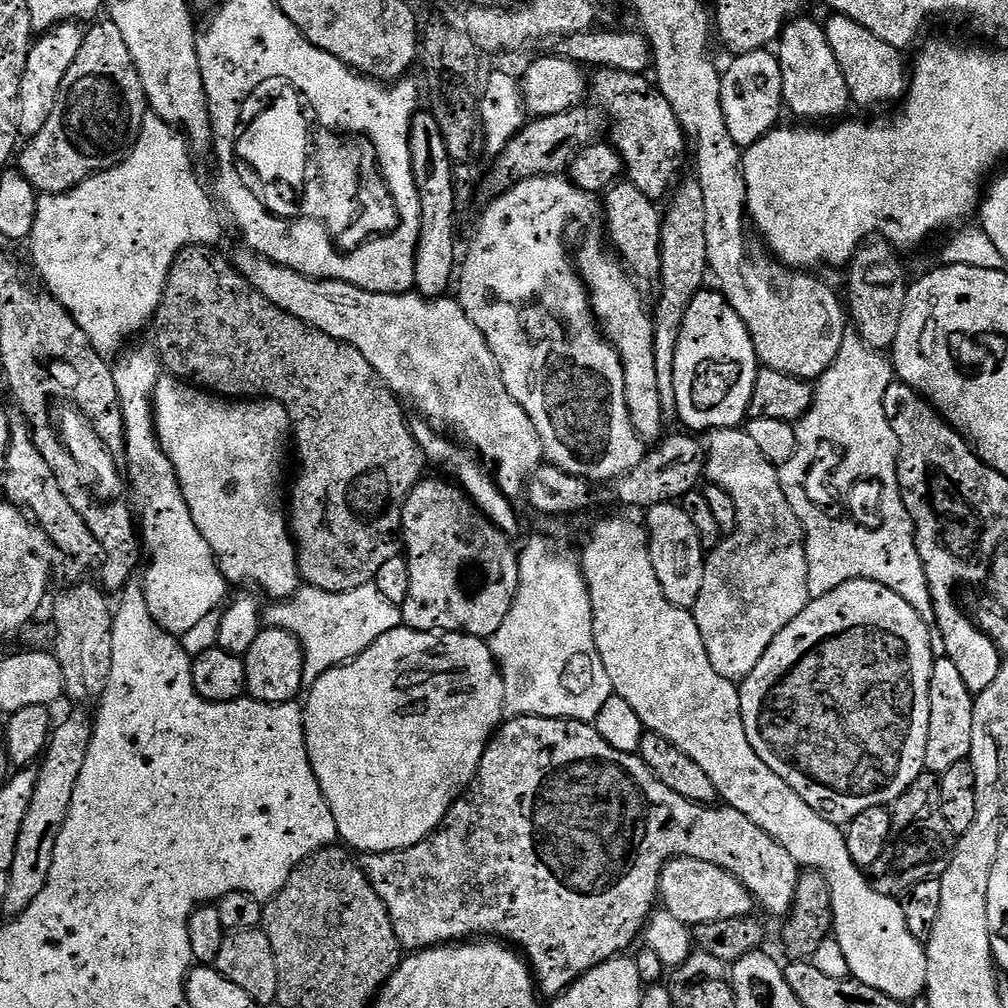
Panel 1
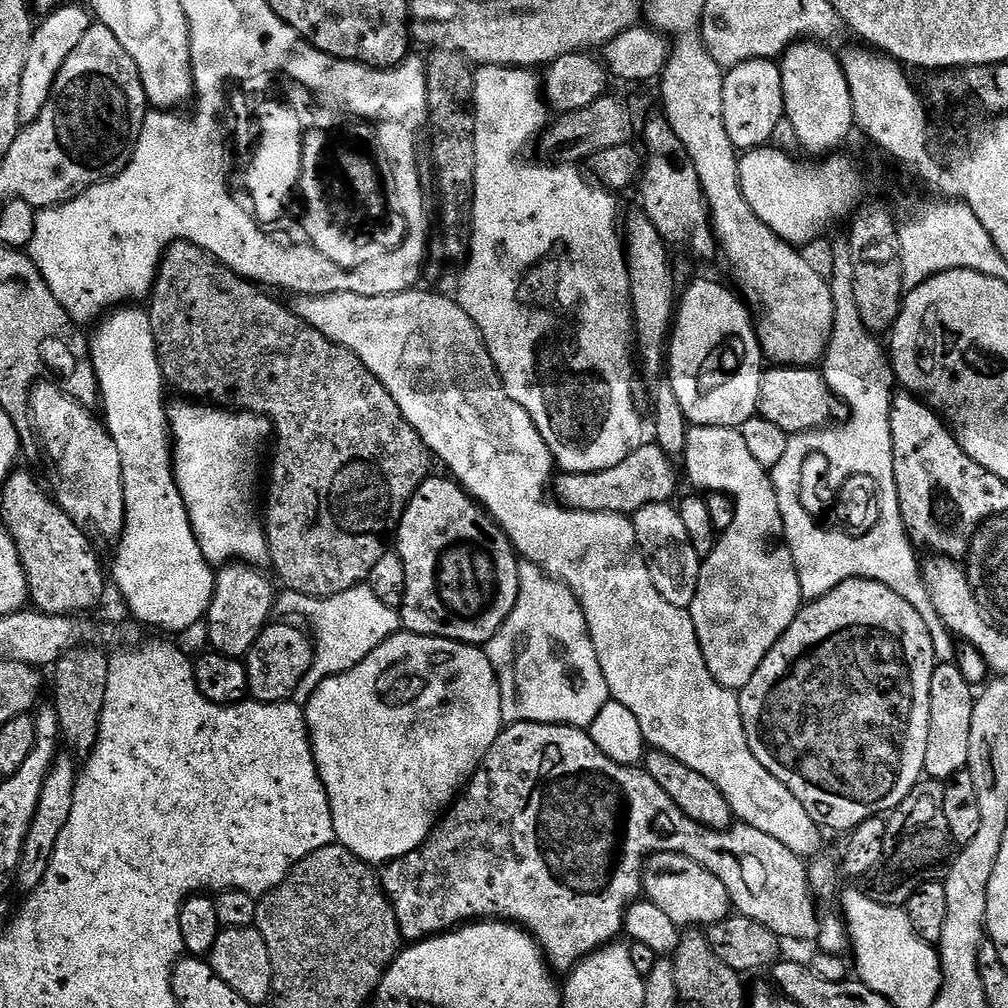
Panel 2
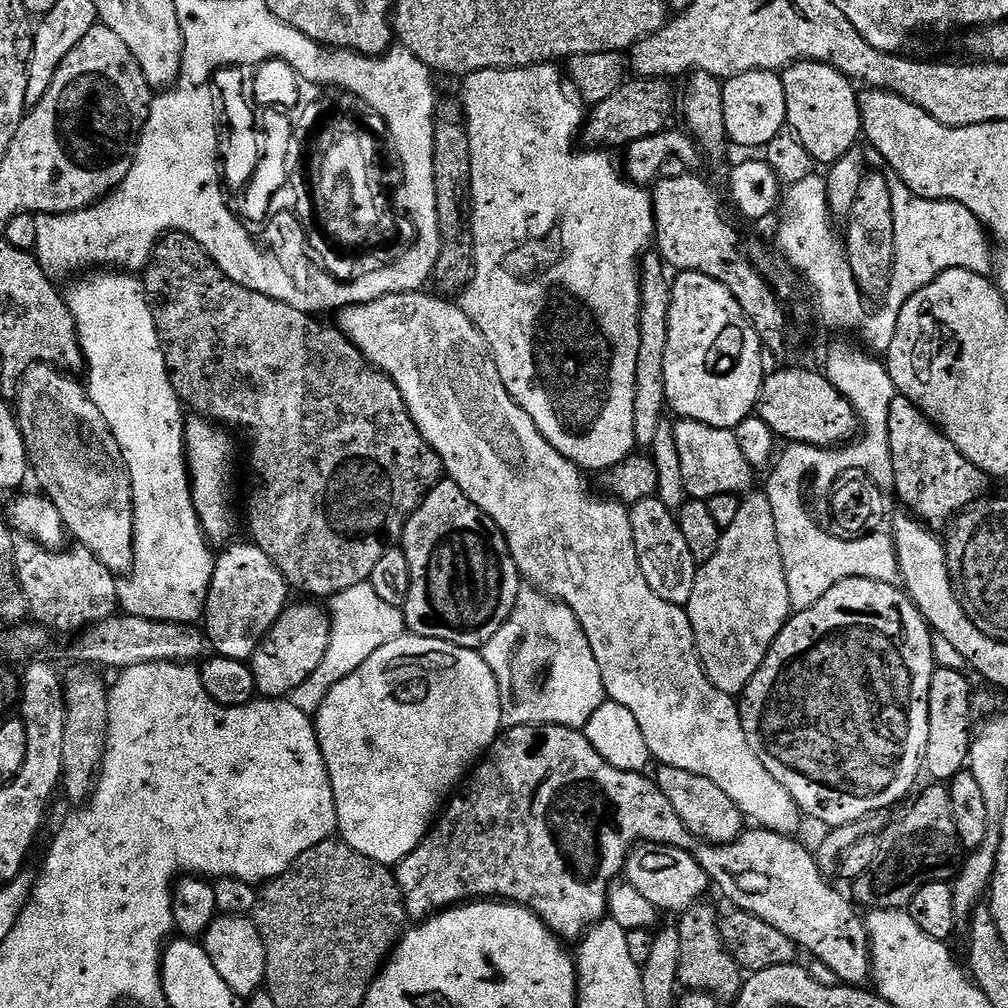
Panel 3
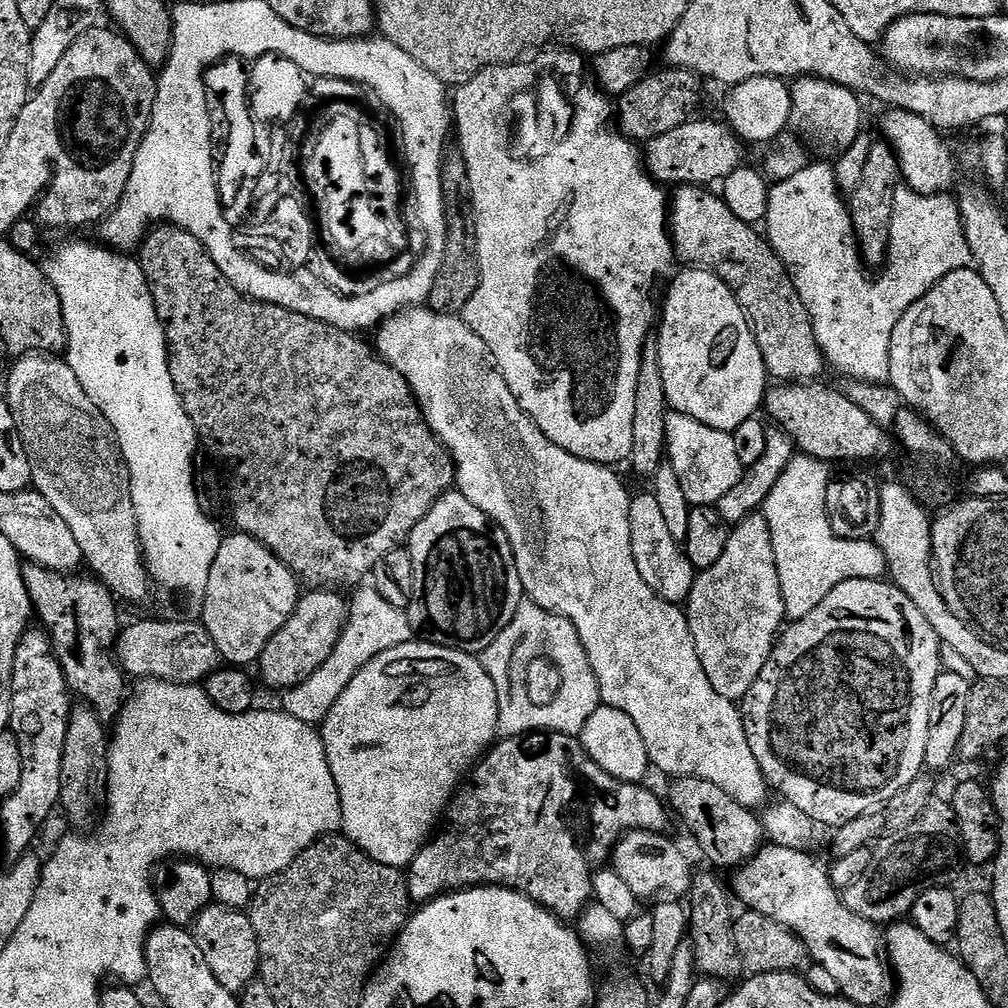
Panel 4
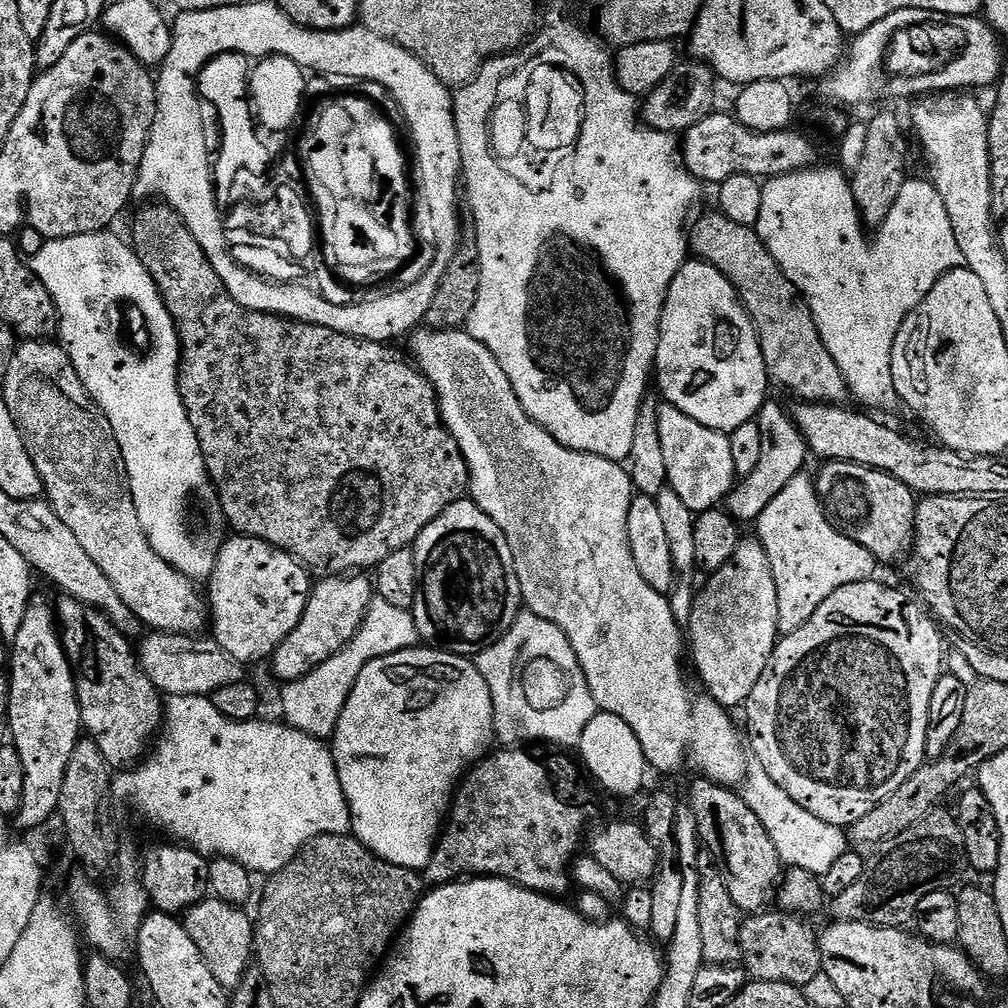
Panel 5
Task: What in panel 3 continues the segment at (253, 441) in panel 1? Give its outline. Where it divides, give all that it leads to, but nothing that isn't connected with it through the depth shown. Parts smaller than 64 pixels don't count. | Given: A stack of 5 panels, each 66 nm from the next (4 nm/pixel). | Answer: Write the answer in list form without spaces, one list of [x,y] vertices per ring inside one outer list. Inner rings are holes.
[[[203,418],[189,419],[184,425],[184,442],[194,510],[200,519],[200,525],[204,527],[205,536],[213,545],[220,543],[223,545],[231,541],[232,531],[236,528],[236,520],[232,517],[232,504],[228,501],[228,495],[232,492],[231,486],[228,485],[228,475],[232,472],[232,440],[227,434],[229,435],[223,427]]]

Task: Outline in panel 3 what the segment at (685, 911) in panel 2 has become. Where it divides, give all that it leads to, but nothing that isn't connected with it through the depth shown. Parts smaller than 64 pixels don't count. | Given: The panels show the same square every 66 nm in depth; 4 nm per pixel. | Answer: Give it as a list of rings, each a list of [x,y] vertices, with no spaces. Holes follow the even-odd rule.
[[[647,842],[635,845],[628,853],[626,880],[634,886],[634,890],[638,890],[638,894],[642,894],[642,898],[646,898],[646,902],[653,904],[661,913],[679,914],[693,908],[703,897],[700,895],[710,888],[707,872],[689,849],[669,848]]]

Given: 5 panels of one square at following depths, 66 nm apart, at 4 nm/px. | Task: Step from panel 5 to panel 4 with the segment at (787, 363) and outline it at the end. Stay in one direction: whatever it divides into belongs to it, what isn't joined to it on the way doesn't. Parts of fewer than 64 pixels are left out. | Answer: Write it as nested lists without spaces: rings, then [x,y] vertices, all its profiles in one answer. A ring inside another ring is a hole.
[[[685,184],[675,189],[670,196],[670,235],[672,251],[681,265],[690,268],[701,268],[726,282],[742,310],[746,314],[748,324],[752,328],[754,338],[758,342],[758,350],[764,359],[764,365],[769,377],[776,382],[791,382],[802,384],[816,382],[826,369],[824,352],[818,346],[818,338],[814,338],[814,326],[810,322],[810,314],[788,275],[782,261],[772,251],[772,245],[763,235],[756,233],[757,229],[738,218],[723,195],[705,190],[695,184]]]

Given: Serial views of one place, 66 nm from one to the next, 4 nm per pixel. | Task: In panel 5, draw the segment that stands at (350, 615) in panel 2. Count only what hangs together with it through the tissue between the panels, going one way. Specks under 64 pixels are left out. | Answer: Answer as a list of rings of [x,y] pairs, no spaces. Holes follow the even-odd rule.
[[[373,598],[359,630],[343,650],[310,670],[310,674],[306,674],[301,680],[290,680],[283,685],[284,693],[280,696],[280,708],[284,711],[283,723],[294,730],[302,730],[302,734],[327,741],[336,728],[346,698],[350,698],[350,690],[354,690],[358,674],[362,674],[365,666],[372,660],[415,648],[420,643],[421,638],[409,609],[390,606],[390,602]]]

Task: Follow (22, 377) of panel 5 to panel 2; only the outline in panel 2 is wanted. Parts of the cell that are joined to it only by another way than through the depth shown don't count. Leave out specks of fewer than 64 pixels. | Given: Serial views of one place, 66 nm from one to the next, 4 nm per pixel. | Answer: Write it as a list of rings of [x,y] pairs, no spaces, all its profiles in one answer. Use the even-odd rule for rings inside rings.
[[[40,382],[30,397],[30,420],[36,423],[36,432],[57,474],[64,476],[58,503],[89,533],[119,537],[124,530],[124,471],[118,446],[107,427],[63,391],[67,392],[59,383]]]

